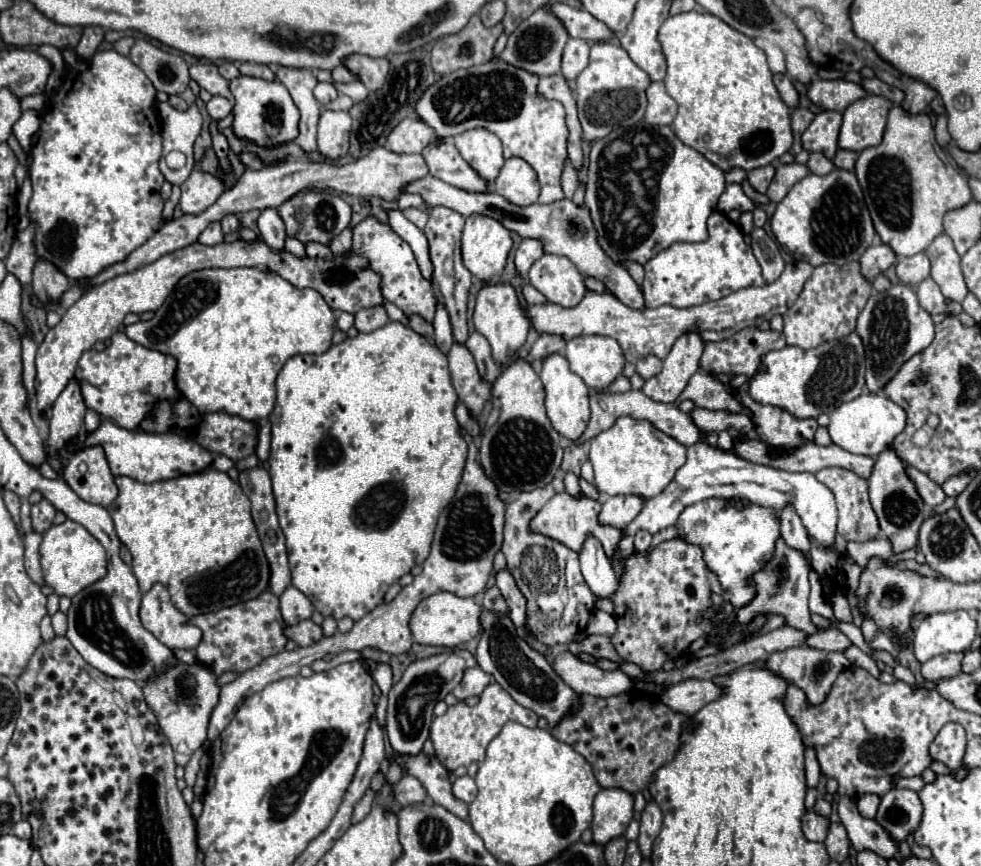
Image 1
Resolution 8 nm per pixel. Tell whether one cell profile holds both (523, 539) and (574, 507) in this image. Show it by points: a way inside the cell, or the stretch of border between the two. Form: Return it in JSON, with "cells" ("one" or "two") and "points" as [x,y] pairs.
{"cells":"two","points":[[564,491],[560,494],[555,494],[555,497],[551,498],[537,512],[537,515],[529,522],[529,530],[535,534],[548,536],[578,553]]}

